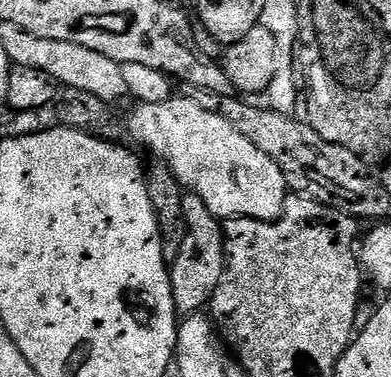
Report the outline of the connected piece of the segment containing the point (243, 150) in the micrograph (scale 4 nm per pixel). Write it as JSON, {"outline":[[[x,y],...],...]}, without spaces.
{"outline":[[[172,96],[160,104],[147,102],[135,105],[128,118],[128,134],[154,153],[155,159],[165,162],[175,178],[187,191],[198,194],[204,204],[219,220],[255,218],[257,222],[272,222],[283,217],[288,187],[280,168],[267,154],[260,152],[227,118],[200,108],[188,96]]]}

